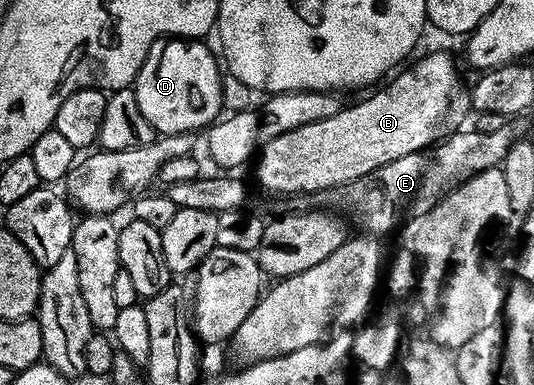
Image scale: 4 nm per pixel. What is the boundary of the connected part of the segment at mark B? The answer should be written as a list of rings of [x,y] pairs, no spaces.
[[[432,51],[422,56],[417,63],[411,63],[368,93],[373,95],[357,103],[349,102],[338,113],[334,113],[334,117],[326,117],[326,121],[314,121],[314,125],[302,125],[302,129],[290,129],[290,133],[274,137],[274,141],[261,147],[255,156],[257,181],[272,195],[304,195],[307,191],[328,191],[331,187],[343,189],[356,179],[374,173],[374,169],[382,165],[398,161],[398,157],[406,157],[406,153],[423,151],[461,130],[467,124],[464,122],[468,115],[470,119],[472,93],[466,83],[464,87],[464,79],[455,61],[444,51]]]

